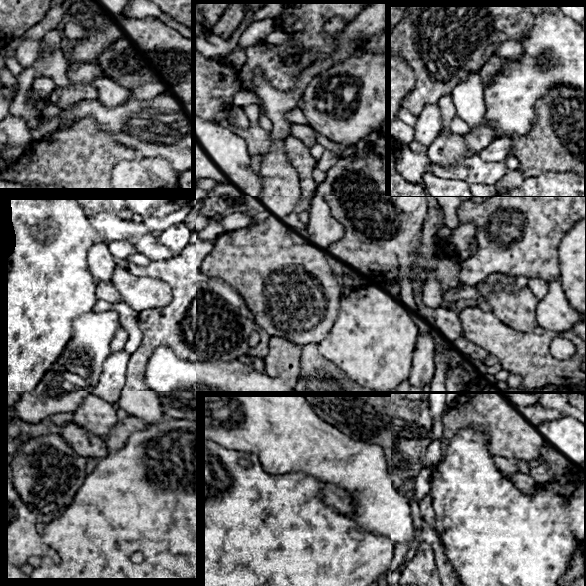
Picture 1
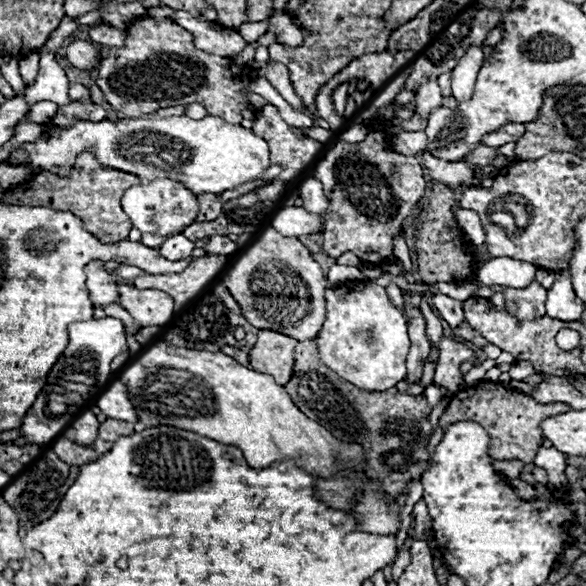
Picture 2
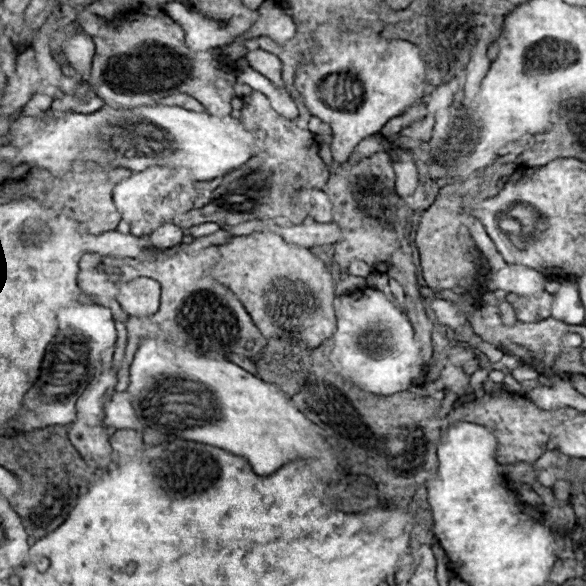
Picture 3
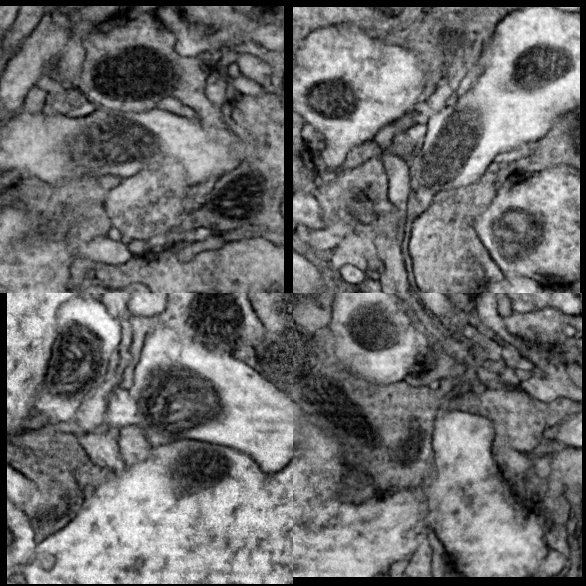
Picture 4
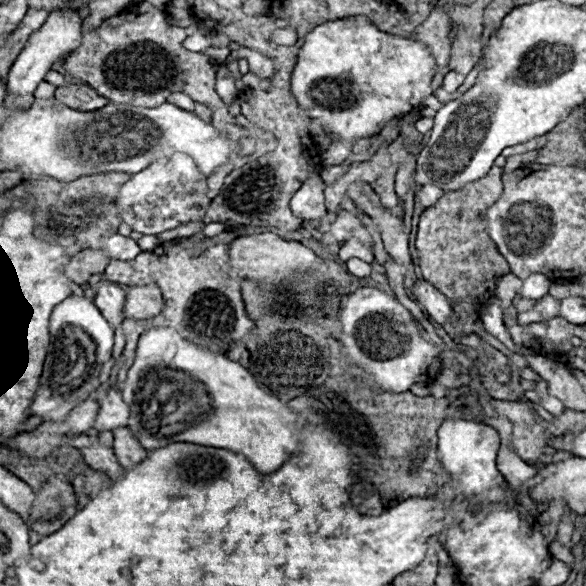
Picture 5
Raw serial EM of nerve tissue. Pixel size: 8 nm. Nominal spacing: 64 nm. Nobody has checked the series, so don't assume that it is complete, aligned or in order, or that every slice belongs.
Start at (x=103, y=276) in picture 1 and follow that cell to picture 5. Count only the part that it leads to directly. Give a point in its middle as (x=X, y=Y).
(x=110, y=300)

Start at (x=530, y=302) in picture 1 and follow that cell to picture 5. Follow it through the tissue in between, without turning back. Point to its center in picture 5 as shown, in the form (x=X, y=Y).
(x=543, y=311)

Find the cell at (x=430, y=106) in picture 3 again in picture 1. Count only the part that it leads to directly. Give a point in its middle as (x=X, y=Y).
(x=427, y=130)

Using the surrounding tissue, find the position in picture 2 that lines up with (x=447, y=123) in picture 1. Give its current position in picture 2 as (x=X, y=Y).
(x=445, y=105)

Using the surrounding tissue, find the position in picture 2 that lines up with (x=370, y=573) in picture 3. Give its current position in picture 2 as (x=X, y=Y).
(x=367, y=570)

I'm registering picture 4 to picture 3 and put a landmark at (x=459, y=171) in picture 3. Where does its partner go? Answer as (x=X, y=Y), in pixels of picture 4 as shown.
(x=452, y=178)

